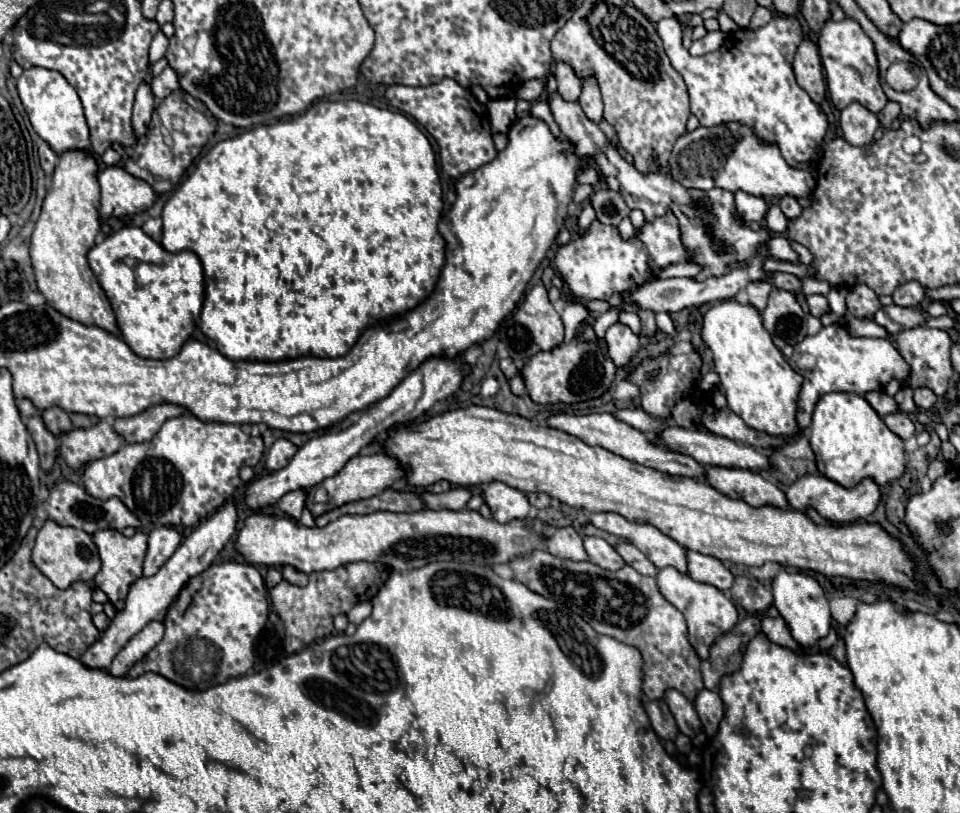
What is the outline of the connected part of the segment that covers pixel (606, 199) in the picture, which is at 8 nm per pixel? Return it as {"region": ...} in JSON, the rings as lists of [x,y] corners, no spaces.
{"region":[[[601,188],[601,190],[593,192],[589,202],[595,208],[597,220],[607,226],[619,226],[619,222],[623,218],[627,218],[631,212],[629,206],[625,204],[623,196],[619,192],[609,190],[609,188]]]}

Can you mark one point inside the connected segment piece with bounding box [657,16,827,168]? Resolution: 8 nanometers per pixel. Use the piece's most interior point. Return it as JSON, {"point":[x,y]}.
{"point":[750,79]}

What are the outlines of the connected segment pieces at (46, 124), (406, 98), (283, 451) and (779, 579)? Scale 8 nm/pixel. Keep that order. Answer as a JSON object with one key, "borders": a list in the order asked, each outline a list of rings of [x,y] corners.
{"borders":[[[[45,68],[23,70],[23,74],[17,80],[17,90],[25,112],[29,114],[29,122],[33,130],[51,146],[53,152],[57,154],[63,154],[69,150],[91,152],[91,134],[83,114],[81,100],[75,88],[59,72],[45,70]]],[[[445,78],[441,84],[433,84],[427,88],[389,86],[385,96],[391,106],[415,118],[437,140],[441,166],[451,178],[473,172],[497,156],[485,106],[473,98],[471,90],[459,86],[455,80]]],[[[285,438],[277,440],[271,446],[271,450],[265,454],[265,466],[267,466],[267,470],[275,472],[275,470],[285,468],[289,464],[289,460],[295,456],[295,452],[297,452],[297,446],[295,444],[291,444]]],[[[781,572],[773,578],[773,598],[775,598],[775,608],[779,610],[787,628],[791,630],[791,636],[803,648],[815,646],[821,638],[829,634],[829,628],[831,628],[829,602],[815,578],[801,572]]]]}

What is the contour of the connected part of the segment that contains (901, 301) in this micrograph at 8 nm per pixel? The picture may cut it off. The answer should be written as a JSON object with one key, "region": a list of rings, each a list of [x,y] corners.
{"region":[[[905,282],[893,292],[893,302],[903,308],[917,308],[925,298],[925,288],[917,282]]]}

